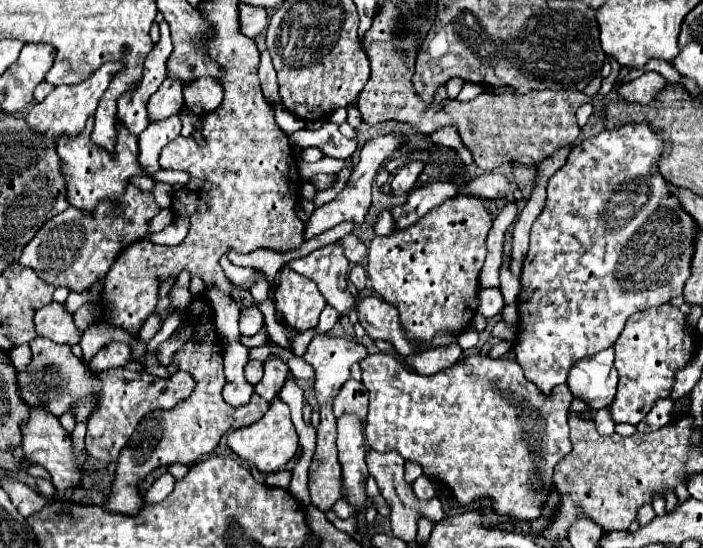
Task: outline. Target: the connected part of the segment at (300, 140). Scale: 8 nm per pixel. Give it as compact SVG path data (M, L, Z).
M325 123L321 129L301 129L289 135L293 147L319 147L327 157L349 159L357 149L357 137L347 139L341 135L337 123Z

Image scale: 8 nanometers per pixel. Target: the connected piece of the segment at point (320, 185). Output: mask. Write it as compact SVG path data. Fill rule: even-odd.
M317 173L309 179L311 185L315 185L317 191L325 191L325 189L331 189L337 181L337 175L327 175L327 173Z

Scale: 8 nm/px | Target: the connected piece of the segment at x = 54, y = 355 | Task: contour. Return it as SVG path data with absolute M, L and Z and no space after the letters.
M37 337L35 341L30 342L30 349L33 351L31 363L27 365L27 371L25 371L25 373L19 373L19 385L17 385L19 397L21 397L31 409L33 409L33 407L43 407L43 409L47 409L49 413L53 413L55 417L61 417L65 411L71 411L75 423L87 423L89 415L91 415L91 413L97 409L97 405L99 405L97 395L99 395L101 383L99 383L99 379L95 377L95 373L89 373L89 371L85 369L83 361L77 359L75 355L71 355L71 347L67 347L67 345L55 345L53 341L47 341L45 337Z

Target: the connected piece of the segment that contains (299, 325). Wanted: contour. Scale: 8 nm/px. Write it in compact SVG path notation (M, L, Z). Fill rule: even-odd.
M289 265L281 269L273 297L275 313L281 315L283 323L295 331L307 331L315 327L323 307L327 305L315 281L295 273Z

